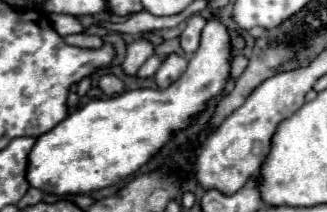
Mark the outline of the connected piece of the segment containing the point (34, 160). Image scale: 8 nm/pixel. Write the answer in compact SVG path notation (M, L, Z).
M208 18L202 42L178 82L166 90L142 88L106 100L90 100L52 130L38 136L28 154L28 184L56 196L88 194L134 174L168 142L172 130L190 126L190 118L206 108L208 98L222 92L224 82L230 78L230 48L226 26L220 18Z

